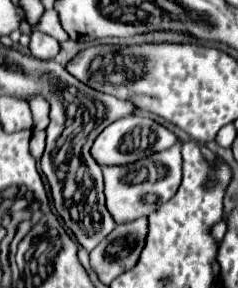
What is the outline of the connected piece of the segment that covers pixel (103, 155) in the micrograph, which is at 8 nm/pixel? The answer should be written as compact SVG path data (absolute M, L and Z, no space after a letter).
M127 115L123 119L117 119L111 123L93 143L91 155L99 165L127 165L137 161L139 157L135 153L123 153L119 151L123 139L127 133L131 133L137 125L143 125L145 119L139 115Z

